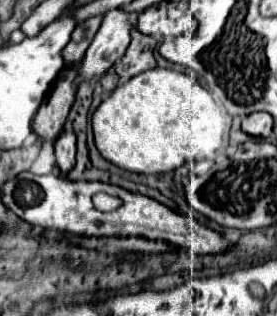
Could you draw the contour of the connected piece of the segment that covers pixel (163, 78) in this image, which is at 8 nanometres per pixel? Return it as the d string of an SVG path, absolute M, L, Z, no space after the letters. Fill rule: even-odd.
M153 68L149 72L143 72L129 82L117 86L113 94L101 102L101 106L95 110L93 120L93 134L95 134L95 146L99 154L117 164L119 168L137 172L137 174L161 174L181 168L187 162L199 162L209 156L213 156L227 132L227 120L221 112L219 104L213 100L213 96L197 82L197 78L167 70L167 68Z

